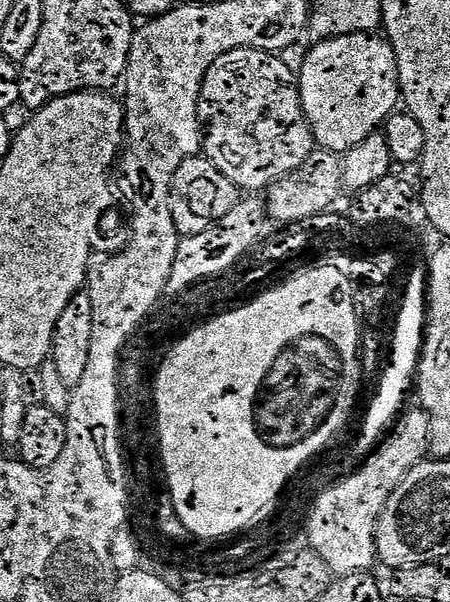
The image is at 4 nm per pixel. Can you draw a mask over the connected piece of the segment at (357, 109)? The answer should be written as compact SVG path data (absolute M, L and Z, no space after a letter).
M384 39L381 43L367 43L367 47L359 47L359 51L347 51L347 55L339 55L339 59L327 59L327 63L311 67L311 71L307 71L307 79L298 79L299 92L303 97L303 112L315 131L314 139L320 148L331 153L353 150L368 135L378 132L396 114L395 106L401 103L399 72L395 70L398 64L399 59L391 59L391 44Z

